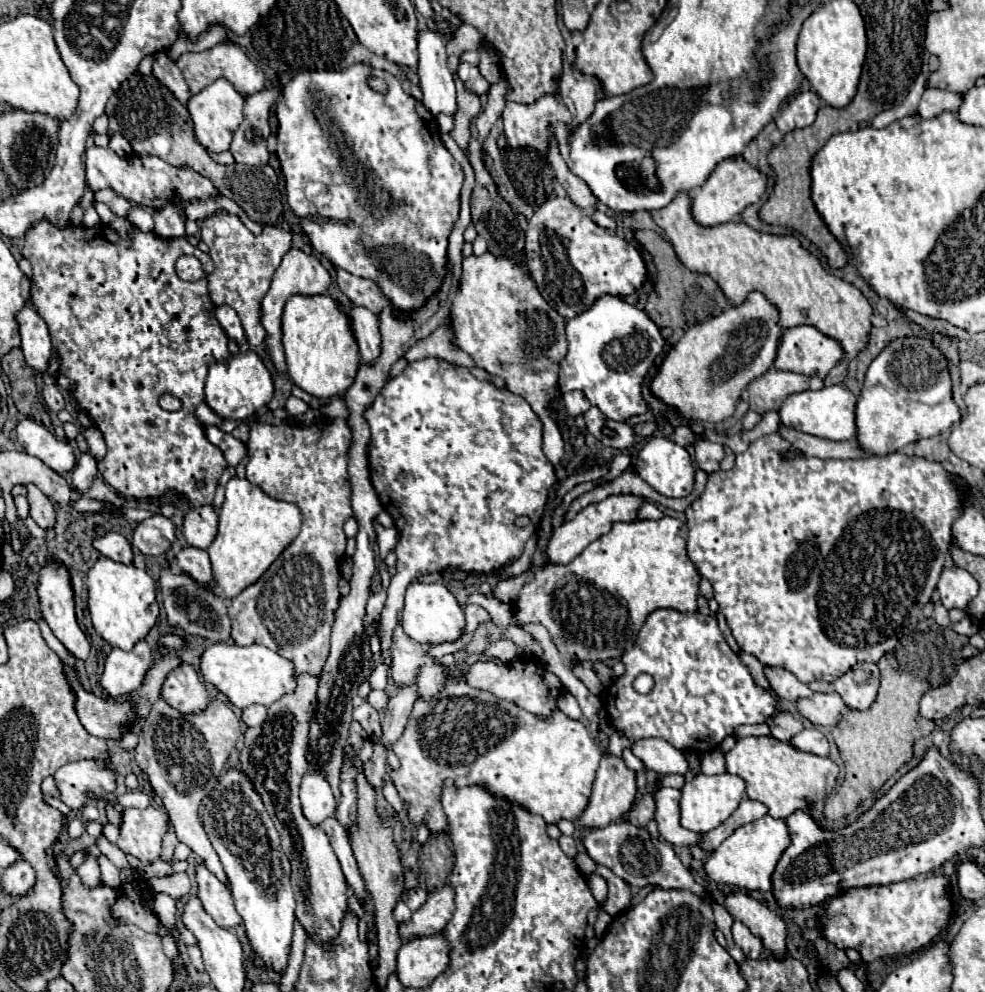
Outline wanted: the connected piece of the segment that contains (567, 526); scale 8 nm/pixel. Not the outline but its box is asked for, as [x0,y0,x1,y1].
[547,495,643,563]

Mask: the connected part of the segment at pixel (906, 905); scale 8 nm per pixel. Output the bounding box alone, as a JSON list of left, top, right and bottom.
[823,875,951,963]

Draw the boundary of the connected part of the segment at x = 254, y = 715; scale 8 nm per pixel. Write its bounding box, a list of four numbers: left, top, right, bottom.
[243,705,267,727]

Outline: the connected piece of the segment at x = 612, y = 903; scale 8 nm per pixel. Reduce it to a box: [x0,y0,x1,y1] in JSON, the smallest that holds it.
[595,865,631,917]

